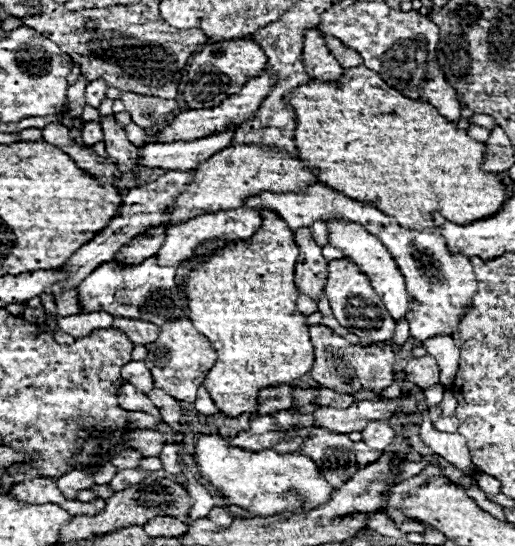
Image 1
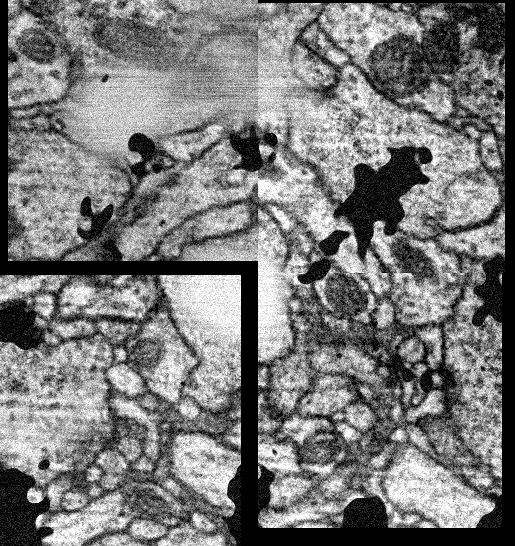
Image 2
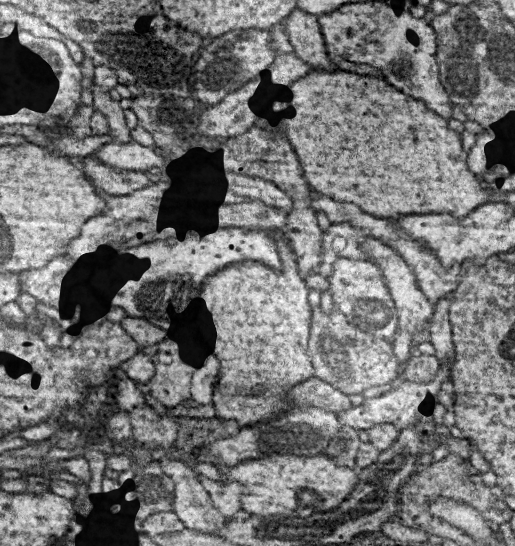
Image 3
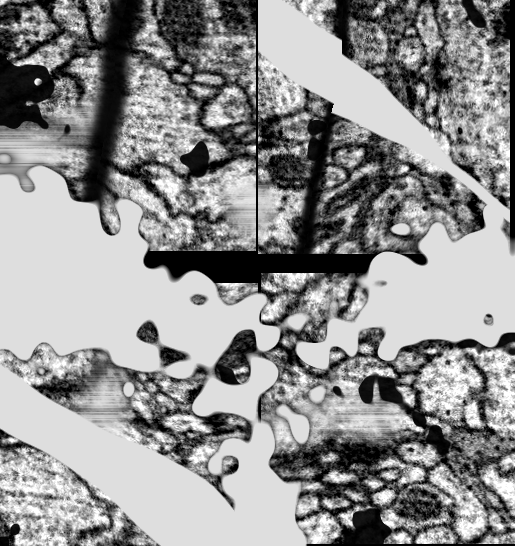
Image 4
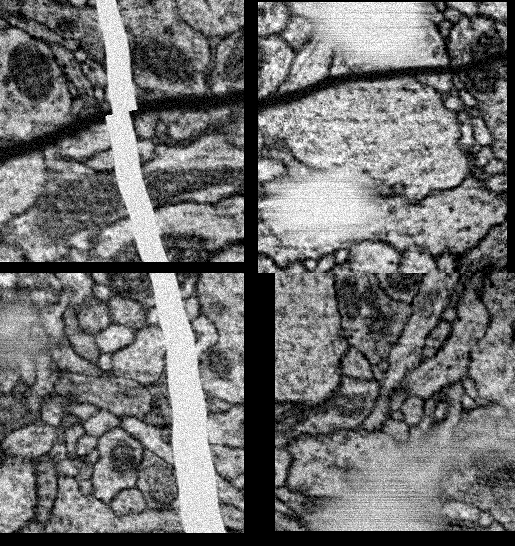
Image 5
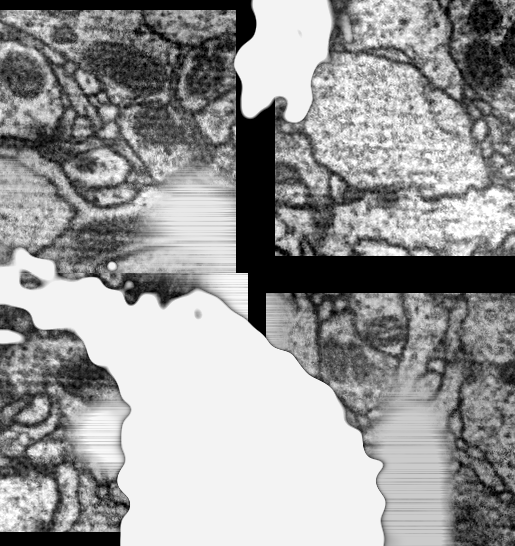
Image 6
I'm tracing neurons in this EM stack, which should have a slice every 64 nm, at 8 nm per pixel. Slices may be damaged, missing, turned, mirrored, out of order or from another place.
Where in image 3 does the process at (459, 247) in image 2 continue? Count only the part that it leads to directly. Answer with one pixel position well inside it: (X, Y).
(495, 228)

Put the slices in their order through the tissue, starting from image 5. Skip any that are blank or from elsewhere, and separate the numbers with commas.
5, 6, 3, 4, 1, 2

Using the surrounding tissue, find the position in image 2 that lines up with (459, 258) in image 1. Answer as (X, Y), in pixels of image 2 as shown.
(448, 260)

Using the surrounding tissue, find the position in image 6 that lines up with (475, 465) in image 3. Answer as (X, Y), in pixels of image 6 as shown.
(483, 484)

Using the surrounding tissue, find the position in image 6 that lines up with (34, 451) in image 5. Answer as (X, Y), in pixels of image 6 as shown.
(57, 456)

